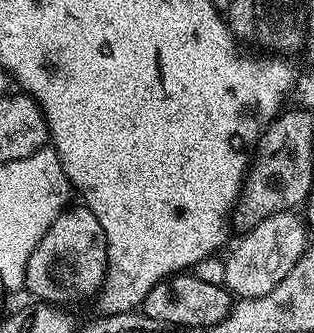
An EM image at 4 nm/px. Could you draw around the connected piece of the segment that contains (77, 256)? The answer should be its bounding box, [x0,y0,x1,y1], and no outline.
[25,207,108,307]

